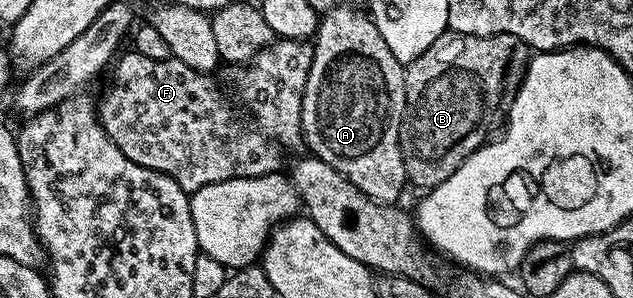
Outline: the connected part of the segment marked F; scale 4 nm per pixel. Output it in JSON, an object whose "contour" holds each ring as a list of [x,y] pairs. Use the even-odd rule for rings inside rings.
{"contour":[[[278,39],[238,71],[241,73],[237,76],[237,92],[241,95],[246,110],[257,119],[258,129],[248,128],[221,101],[221,96],[213,89],[208,75],[199,73],[174,58],[166,59],[153,61],[141,52],[127,53],[121,61],[116,61],[118,64],[113,72],[113,81],[110,82],[105,97],[99,100],[99,119],[103,130],[111,142],[115,142],[115,146],[119,146],[119,150],[131,158],[131,162],[156,172],[166,172],[171,179],[179,182],[185,192],[192,194],[215,182],[276,173],[281,164],[281,152],[277,149],[277,144],[282,144],[285,148],[302,147],[303,90],[307,86],[307,74],[313,61],[312,43]]]}

